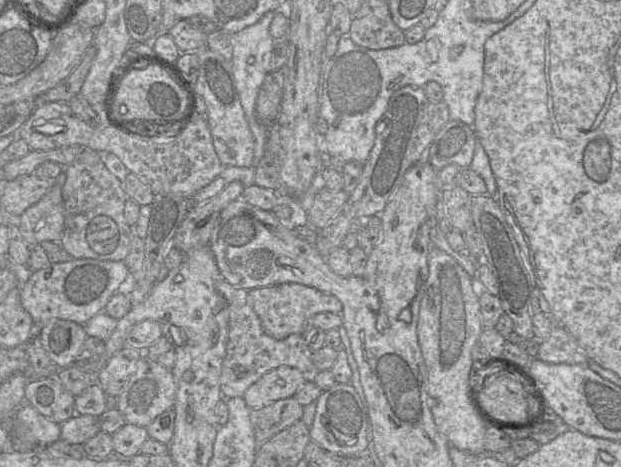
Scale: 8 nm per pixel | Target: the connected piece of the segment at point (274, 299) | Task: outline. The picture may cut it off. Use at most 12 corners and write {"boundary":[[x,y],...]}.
{"boundary":[[299,283],[248,290],[264,332],[302,334],[322,312],[340,313],[334,295]]}

